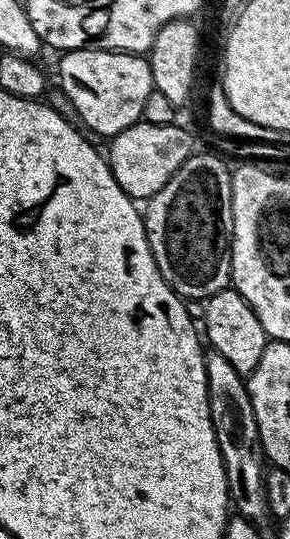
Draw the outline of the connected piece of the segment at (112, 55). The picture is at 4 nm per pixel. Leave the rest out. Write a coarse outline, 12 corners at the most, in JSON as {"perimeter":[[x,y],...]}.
{"perimeter":[[88,47],[60,57],[59,85],[110,139],[142,118],[146,56]]}

